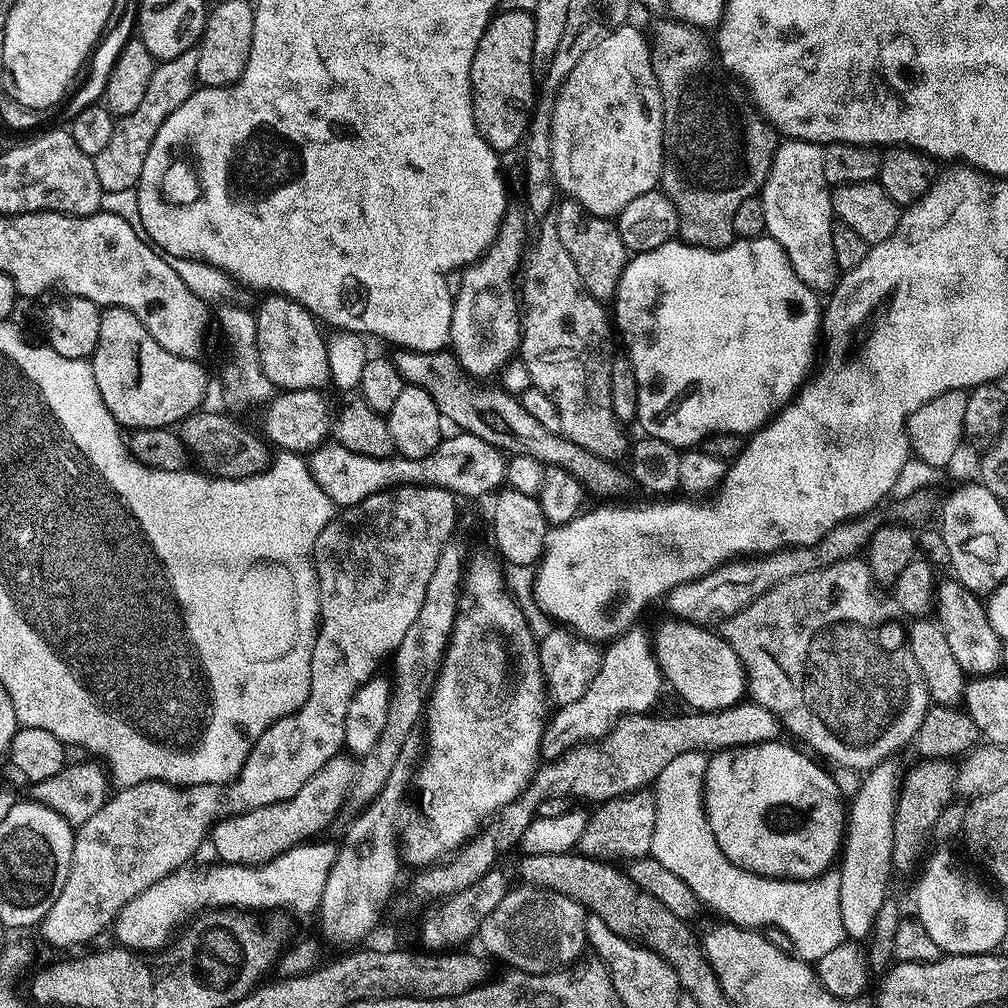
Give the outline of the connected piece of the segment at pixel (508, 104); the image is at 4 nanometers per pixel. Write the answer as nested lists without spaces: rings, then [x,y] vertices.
[[[518,10],[497,11],[478,42],[478,50],[474,50],[474,62],[470,66],[474,122],[478,126],[480,137],[495,152],[507,154],[511,148],[519,149],[525,139],[528,123],[538,104],[538,80],[532,70],[533,54],[534,18],[531,12],[519,12]]]

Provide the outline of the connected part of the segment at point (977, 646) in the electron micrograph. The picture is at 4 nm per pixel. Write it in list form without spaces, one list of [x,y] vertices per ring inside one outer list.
[[[948,578],[948,581],[945,584],[943,581],[937,589],[934,612],[946,634],[950,651],[954,653],[954,659],[958,661],[958,666],[962,666],[965,674],[977,678],[1001,671],[1002,641],[1000,635],[994,630],[994,626],[990,626],[985,601],[977,593],[971,592],[959,580]]]

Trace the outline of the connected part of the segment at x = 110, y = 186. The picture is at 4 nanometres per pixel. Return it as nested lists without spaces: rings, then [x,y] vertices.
[[[193,50],[186,54],[178,54],[178,58],[173,60],[157,63],[154,74],[150,78],[150,86],[146,86],[146,94],[142,98],[142,103],[135,108],[134,114],[126,114],[115,121],[110,142],[94,158],[94,170],[98,170],[98,182],[106,192],[110,190],[130,190],[139,185],[142,166],[146,162],[146,154],[150,154],[150,146],[154,142],[158,130],[162,130],[162,122],[166,122],[166,118],[170,118],[170,114],[174,114],[174,110],[178,110],[178,106],[182,106],[182,102],[186,102],[186,98],[190,98],[190,94],[196,91],[198,87],[196,77],[198,58],[198,52]]]

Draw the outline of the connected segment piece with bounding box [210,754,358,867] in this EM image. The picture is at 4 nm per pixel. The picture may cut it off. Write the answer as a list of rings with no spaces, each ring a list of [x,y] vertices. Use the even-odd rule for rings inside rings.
[[[341,754],[330,758],[294,798],[286,802],[274,802],[258,810],[248,811],[244,815],[230,816],[217,821],[210,833],[217,859],[225,864],[256,867],[268,864],[284,852],[298,845],[311,841],[319,832],[324,832],[332,824],[332,819],[345,807],[352,783],[356,781],[357,761],[351,755]]]

